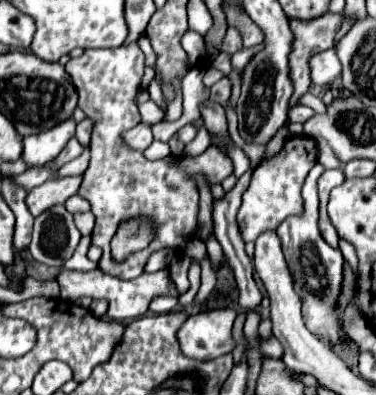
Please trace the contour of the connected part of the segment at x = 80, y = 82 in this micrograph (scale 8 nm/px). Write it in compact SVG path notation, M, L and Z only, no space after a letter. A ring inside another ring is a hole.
M136 42L128 44L128 46L118 46L118 48L98 48L98 50L84 50L84 54L80 58L72 58L66 66L64 66L72 78L72 84L76 86L78 92L78 108L84 110L84 114L92 114L92 118L96 118L96 126L92 130L92 140L90 140L90 166L84 172L84 182L78 190L80 196L84 196L90 206L92 206L92 214L96 216L96 226L92 230L92 244L102 248L102 258L100 258L100 268L116 278L124 278L124 280L132 280L136 276L140 276L144 272L144 264L148 260L148 256L156 250L162 248L172 248L174 252L184 252L190 236L194 236L196 230L196 214L198 214L198 184L194 180L196 174L202 174L204 180L208 182L208 186L220 184L226 176L232 174L232 160L228 156L224 156L216 146L208 146L200 156L194 158L172 158L170 156L162 158L162 160L148 160L144 158L142 152L132 150L126 146L126 142L122 140L122 134L126 130L130 130L132 126L140 124L140 112L136 108L136 94L140 90L140 80L144 76L144 54L138 48ZM138 218L148 218L150 222L156 224L156 232L154 232L154 240L148 244L148 248L138 250L134 254L130 254L124 262L116 262L112 258L110 252L110 240L116 234L118 226L122 222L130 222L130 220L138 220Z

